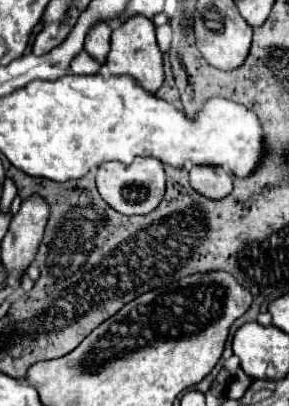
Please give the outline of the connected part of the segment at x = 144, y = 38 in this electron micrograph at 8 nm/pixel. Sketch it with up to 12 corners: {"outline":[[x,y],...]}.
{"outline":[[152,20],[114,28],[104,62],[114,76],[134,76],[144,90],[164,82]]}

